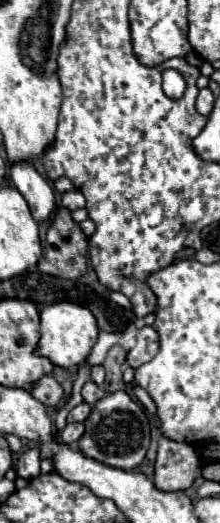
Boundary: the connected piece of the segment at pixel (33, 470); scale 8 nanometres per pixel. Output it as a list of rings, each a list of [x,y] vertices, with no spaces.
[[[36,447],[24,451],[18,455],[16,463],[16,475],[22,479],[34,479],[40,473],[40,451]]]

